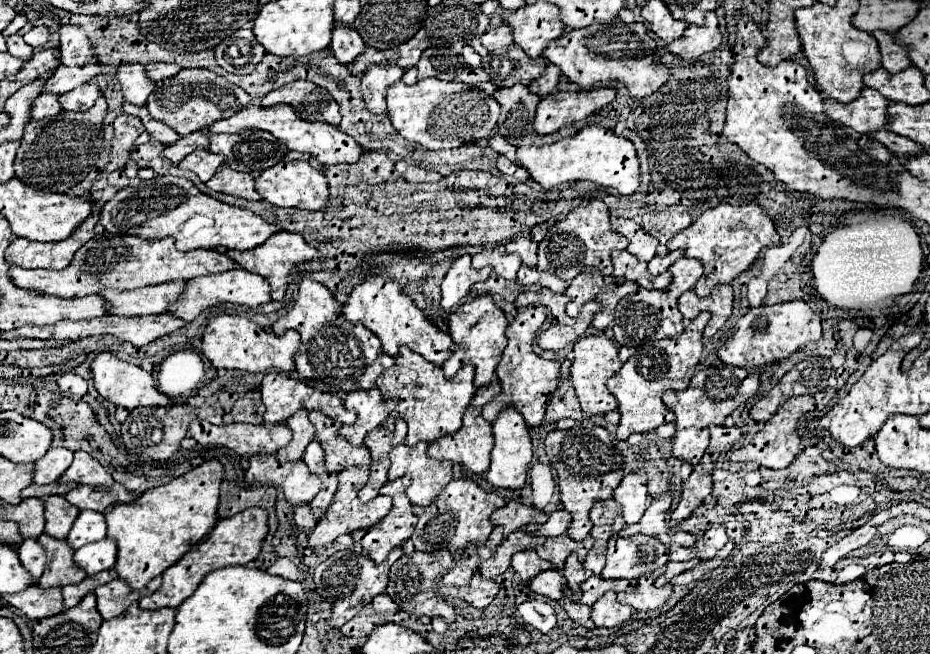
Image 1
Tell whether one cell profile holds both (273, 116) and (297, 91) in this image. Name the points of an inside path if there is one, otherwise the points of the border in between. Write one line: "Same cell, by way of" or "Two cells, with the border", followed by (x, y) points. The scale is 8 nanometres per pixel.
Two cells, with the border (259, 101), (263, 107), (272, 107), (273, 105), (286, 103), (292, 105), (296, 114), (305, 121), (325, 122), (329, 123), (329, 125), (338, 126)

